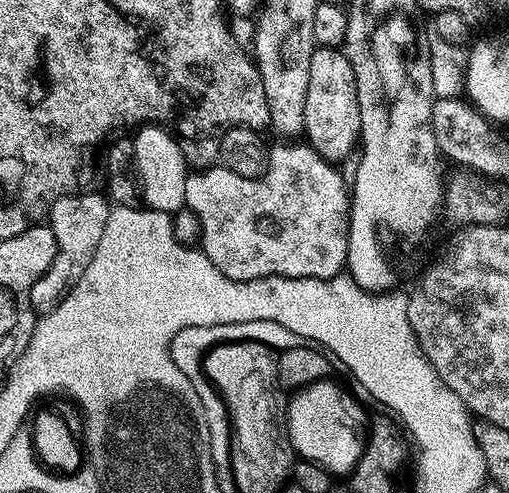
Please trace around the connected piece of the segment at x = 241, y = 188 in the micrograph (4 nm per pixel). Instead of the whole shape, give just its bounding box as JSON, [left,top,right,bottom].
[186,143,351,281]

